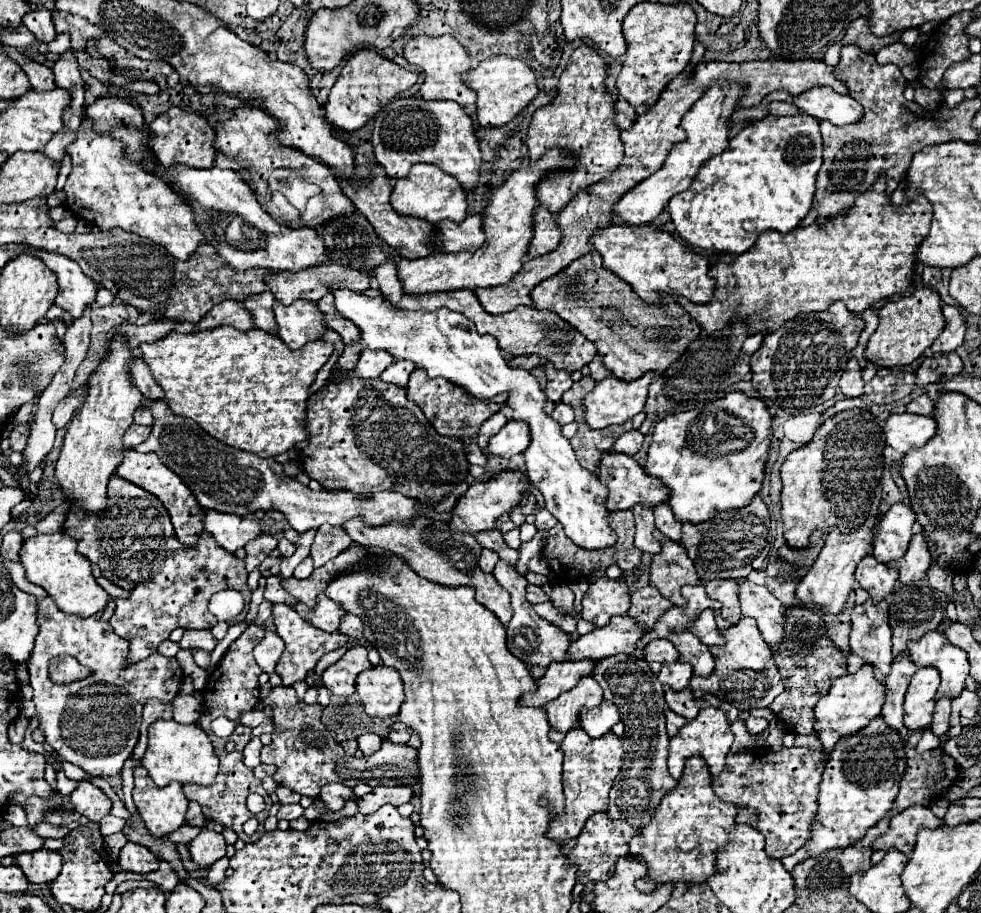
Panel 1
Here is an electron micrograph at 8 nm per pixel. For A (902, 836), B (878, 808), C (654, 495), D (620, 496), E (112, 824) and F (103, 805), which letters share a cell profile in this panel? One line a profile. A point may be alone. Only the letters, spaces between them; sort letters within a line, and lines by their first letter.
A
B
C D
E
F

